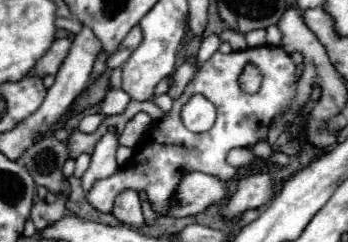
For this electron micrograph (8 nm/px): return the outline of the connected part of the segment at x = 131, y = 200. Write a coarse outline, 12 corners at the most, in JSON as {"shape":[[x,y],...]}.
{"shape":[[117,196],[113,216],[127,226],[143,226],[139,196]]}

